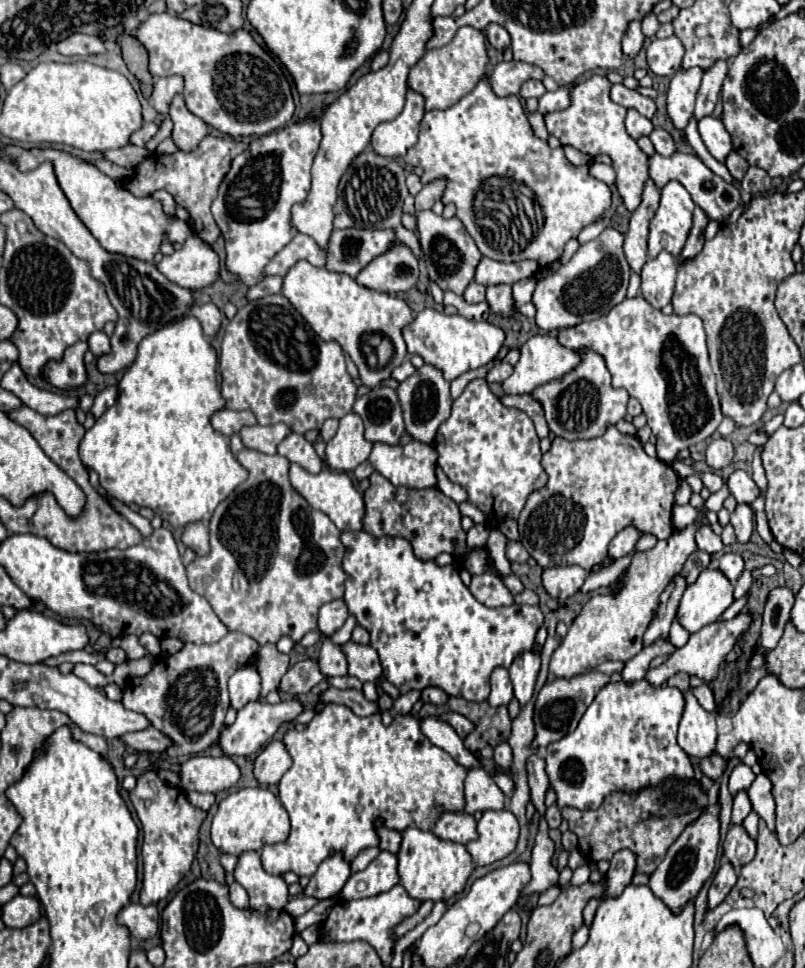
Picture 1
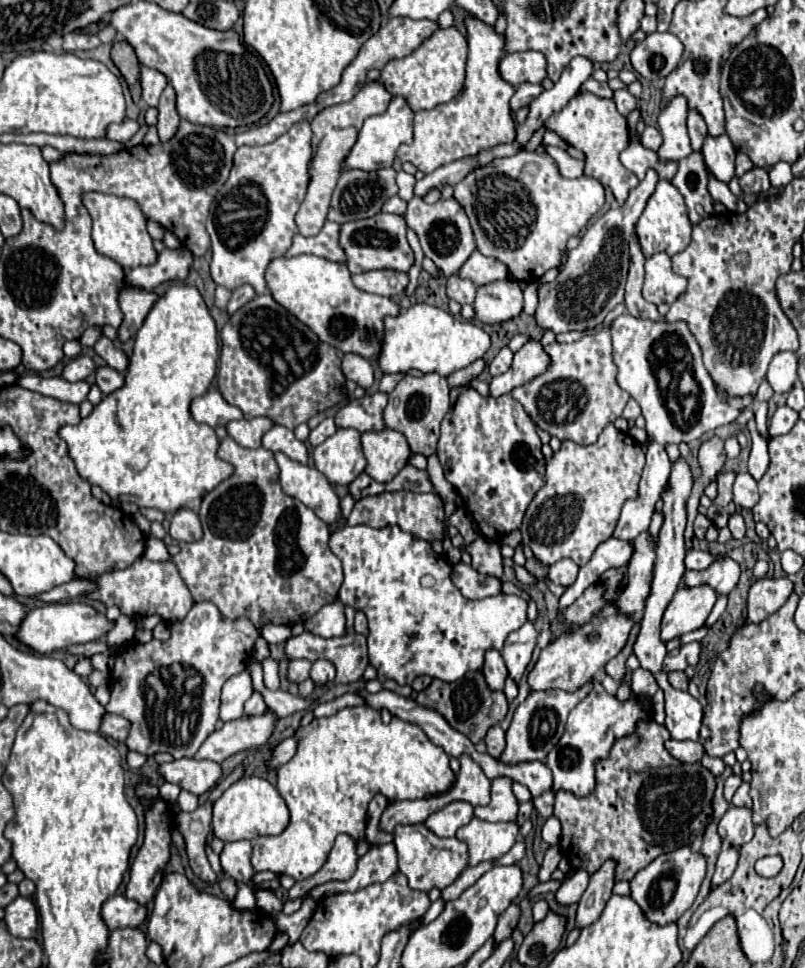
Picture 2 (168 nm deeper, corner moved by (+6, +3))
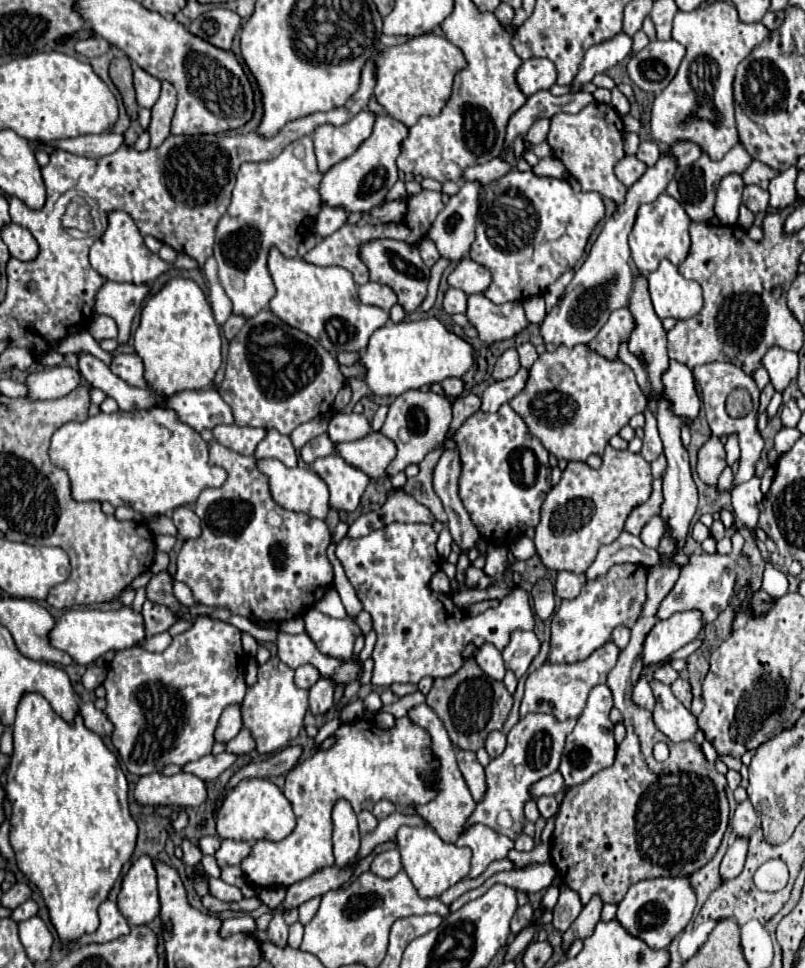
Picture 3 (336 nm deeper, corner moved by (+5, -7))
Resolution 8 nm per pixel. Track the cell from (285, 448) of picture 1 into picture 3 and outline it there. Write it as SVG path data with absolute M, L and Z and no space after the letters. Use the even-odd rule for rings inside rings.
M275 429L267 431L267 437L257 445L255 449L257 459L279 459L287 467L297 465L297 451L291 445L291 439L287 435L281 435Z

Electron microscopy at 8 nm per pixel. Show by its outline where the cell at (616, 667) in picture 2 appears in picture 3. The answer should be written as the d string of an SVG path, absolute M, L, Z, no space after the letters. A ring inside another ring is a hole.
M667 531L657 551L659 557L669 559L671 565L665 567L657 563L649 567L647 603L631 629L629 645L619 655L607 679L607 687L615 697L615 707L623 715L627 735L617 747L611 767L567 791L551 839L551 863L563 885L573 889L583 905L587 905L593 895L599 895L603 903L619 903L627 889L641 879L693 875L713 859L729 823L725 775L715 771L715 765L705 759L701 747L693 739L673 743L655 727L651 711L639 709L631 701L633 685L643 669L643 639L657 621L655 611L659 603L679 577L679 565L673 563L679 547L675 547L675 539L671 539ZM659 741L665 741L671 751L669 759L663 763L653 759L653 747Z

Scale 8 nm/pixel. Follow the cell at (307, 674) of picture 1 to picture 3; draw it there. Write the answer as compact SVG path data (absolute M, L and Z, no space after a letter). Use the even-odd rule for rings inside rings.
M301 665L299 669L295 669L295 685L301 689L311 689L319 677L321 677L321 673L317 671L317 667Z

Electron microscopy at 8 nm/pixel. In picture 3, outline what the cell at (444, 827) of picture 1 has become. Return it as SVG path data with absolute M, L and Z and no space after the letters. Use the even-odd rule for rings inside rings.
M421 703L421 705L413 707L413 709L407 713L407 717L409 717L417 727L423 727L423 729L427 731L427 735L431 737L431 745L429 745L431 757L439 763L433 771L421 775L423 783L425 783L427 787L433 787L433 789L437 791L435 799L429 801L429 803L425 803L425 805L413 805L413 807L415 807L415 811L417 811L421 817L425 817L425 819L429 821L429 825L439 833L439 837L441 837L443 841L453 843L453 841L461 835L463 825L465 825L465 819L473 813L473 809L475 809L475 799L471 797L469 787L467 787L467 783L465 783L465 779L463 779L463 775L461 775L461 771L459 771L459 767L457 767L455 747L453 747L453 743L451 743L451 739L449 739L449 735L447 735L447 729L443 727L443 721L439 719L439 715L435 715L435 711L431 711L431 707L427 707L427 703Z

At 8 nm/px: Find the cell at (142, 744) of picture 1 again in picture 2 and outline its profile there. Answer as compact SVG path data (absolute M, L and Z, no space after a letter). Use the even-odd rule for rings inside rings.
M108 713L108 715L104 715L104 721L102 721L102 733L108 735L108 737L112 737L114 741L124 743L126 737L128 737L128 733L130 733L130 721L126 721L120 715Z

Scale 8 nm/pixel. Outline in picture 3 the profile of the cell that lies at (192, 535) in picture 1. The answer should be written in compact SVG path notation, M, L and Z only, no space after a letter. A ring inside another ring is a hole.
M177 507L171 513L171 519L183 539L195 539L201 535L201 521L191 507Z

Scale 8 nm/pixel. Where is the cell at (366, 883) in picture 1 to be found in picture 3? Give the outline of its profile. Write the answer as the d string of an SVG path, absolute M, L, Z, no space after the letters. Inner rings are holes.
M387 849L375 855L371 861L371 871L379 877L393 877L401 869L401 855L397 849Z

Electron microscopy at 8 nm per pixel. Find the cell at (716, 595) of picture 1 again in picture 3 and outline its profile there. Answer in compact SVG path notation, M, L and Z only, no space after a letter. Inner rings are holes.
M699 611L675 613L665 621L657 621L643 643L643 665L653 665L693 641L703 629Z

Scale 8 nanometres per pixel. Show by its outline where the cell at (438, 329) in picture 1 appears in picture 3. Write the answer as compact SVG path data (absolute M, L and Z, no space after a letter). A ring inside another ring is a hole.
M435 317L421 319L421 321L401 321L401 323L387 323L377 329L365 351L361 353L361 365L365 367L365 383L375 395L401 395L407 389L419 389L427 383L441 383L447 377L461 377L473 365L473 347L465 343L461 337L449 333Z

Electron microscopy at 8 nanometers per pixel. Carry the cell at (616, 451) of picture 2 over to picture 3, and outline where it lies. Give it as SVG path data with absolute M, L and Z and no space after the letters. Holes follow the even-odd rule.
M607 447L603 453L603 465L599 469L589 469L585 463L569 463L561 475L561 481L547 493L545 503L541 507L541 521L535 531L535 547L545 567L555 571L573 571L585 573L585 569L593 563L599 547L613 543L623 531L627 515L639 505L645 503L651 495L651 467L649 463L631 451L617 451Z

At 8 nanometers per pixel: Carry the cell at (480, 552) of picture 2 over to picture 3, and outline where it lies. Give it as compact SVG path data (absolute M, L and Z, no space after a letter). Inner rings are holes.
M469 565L465 569L465 587L473 587L473 585L479 585L481 589L489 587L493 583L493 577L487 577L481 569L475 569L473 565Z

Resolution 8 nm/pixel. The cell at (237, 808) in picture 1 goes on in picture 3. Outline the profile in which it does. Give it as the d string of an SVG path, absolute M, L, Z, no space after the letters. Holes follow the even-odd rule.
M245 779L229 791L223 805L215 813L217 833L221 839L255 843L259 839L281 841L295 829L295 815L283 791L269 779Z

